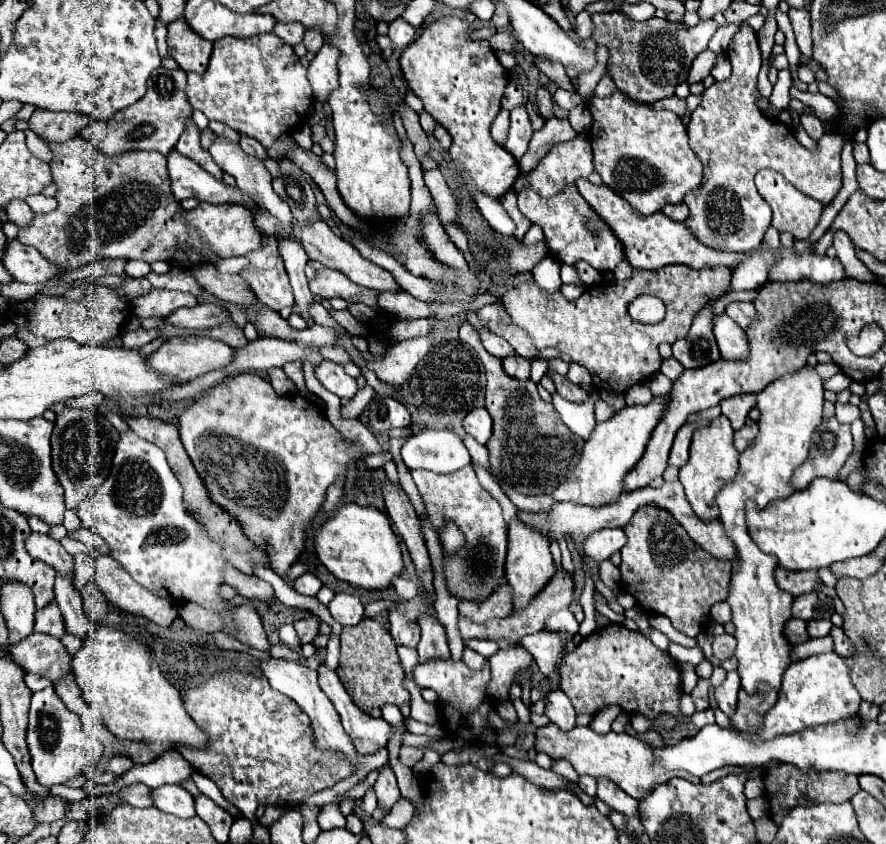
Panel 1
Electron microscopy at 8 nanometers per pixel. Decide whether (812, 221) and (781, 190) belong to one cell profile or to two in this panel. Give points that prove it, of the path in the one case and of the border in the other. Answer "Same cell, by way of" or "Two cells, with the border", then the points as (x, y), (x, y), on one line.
Same cell, by way of (800, 204)

